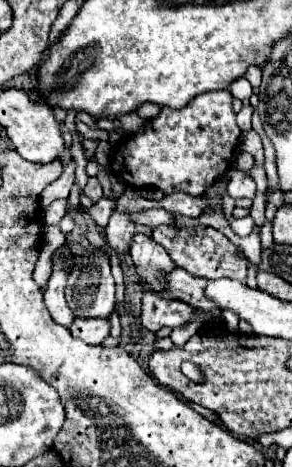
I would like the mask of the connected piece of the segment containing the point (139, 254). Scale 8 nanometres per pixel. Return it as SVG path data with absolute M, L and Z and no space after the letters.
M136 234L130 248L130 256L144 288L148 292L164 292L166 274L174 268L174 262L170 260L168 252L150 236Z

